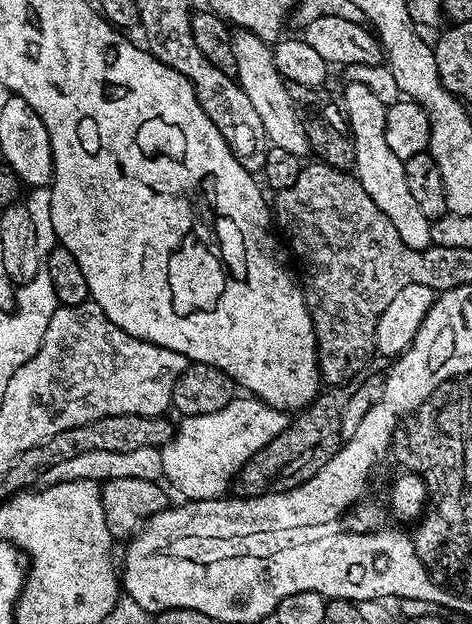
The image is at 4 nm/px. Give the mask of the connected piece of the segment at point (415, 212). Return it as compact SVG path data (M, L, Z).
M351 81L345 86L342 104L348 117L348 125L351 127L352 141L355 143L353 164L357 180L362 183L363 190L374 199L378 209L390 219L390 223L408 247L414 250L429 248L432 239L431 222L426 219L411 197L404 163L387 146L385 135L387 105L362 83Z

